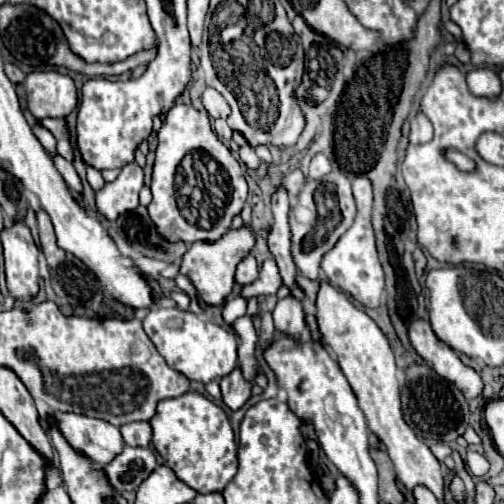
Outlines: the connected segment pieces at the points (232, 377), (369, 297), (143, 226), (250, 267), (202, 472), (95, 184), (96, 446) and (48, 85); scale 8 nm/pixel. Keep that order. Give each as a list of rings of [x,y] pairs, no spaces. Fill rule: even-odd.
[[[236,366],[228,376],[224,376],[220,380],[220,388],[222,388],[222,398],[224,398],[226,406],[230,406],[232,410],[238,410],[250,398],[252,384],[248,380],[244,380],[240,366]]]
[[[360,174],[360,176],[354,178],[352,190],[354,190],[356,206],[358,206],[356,220],[344,232],[344,236],[334,244],[334,248],[322,256],[320,270],[326,274],[326,278],[330,280],[332,286],[336,286],[342,292],[350,294],[364,308],[378,308],[382,292],[384,292],[384,272],[382,272],[382,264],[380,264],[378,252],[376,252],[374,230],[372,230],[372,224],[370,224],[370,214],[372,214],[372,182],[364,174]]]
[[[138,206],[134,212],[122,214],[118,220],[118,234],[140,254],[148,256],[148,258],[156,258],[156,260],[164,260],[164,262],[180,262],[184,252],[186,252],[186,244],[184,242],[168,242],[164,240],[158,232],[156,226],[152,224],[146,206]]]
[[[248,254],[236,268],[236,282],[246,286],[246,284],[252,284],[258,276],[258,264],[256,264],[256,258],[252,254]]]
[[[200,392],[186,394],[158,404],[156,416],[150,420],[154,436],[152,444],[174,474],[200,494],[222,492],[238,470],[236,442],[226,412]]]
[[[88,166],[86,170],[86,178],[94,191],[100,190],[105,184],[101,172],[92,166]]]
[[[56,414],[64,438],[94,462],[112,462],[124,448],[118,426],[82,414]]]
[[[30,72],[24,80],[28,110],[34,118],[66,118],[78,106],[78,90],[70,76],[58,72]]]

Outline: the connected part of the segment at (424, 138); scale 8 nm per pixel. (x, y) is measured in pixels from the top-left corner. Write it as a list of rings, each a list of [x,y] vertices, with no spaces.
[[[418,112],[412,120],[410,120],[410,144],[422,144],[422,142],[428,142],[432,136],[434,136],[434,130],[432,130],[432,124],[430,120]]]

